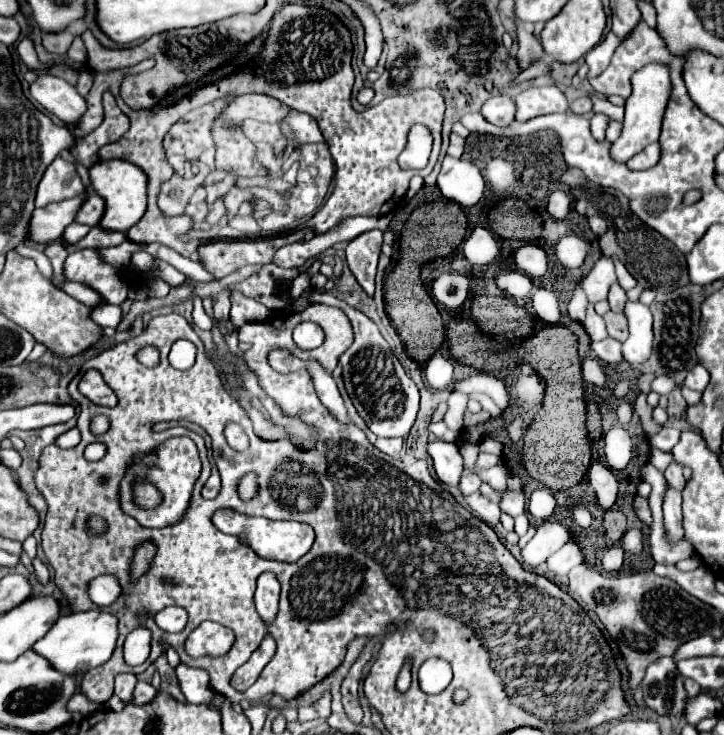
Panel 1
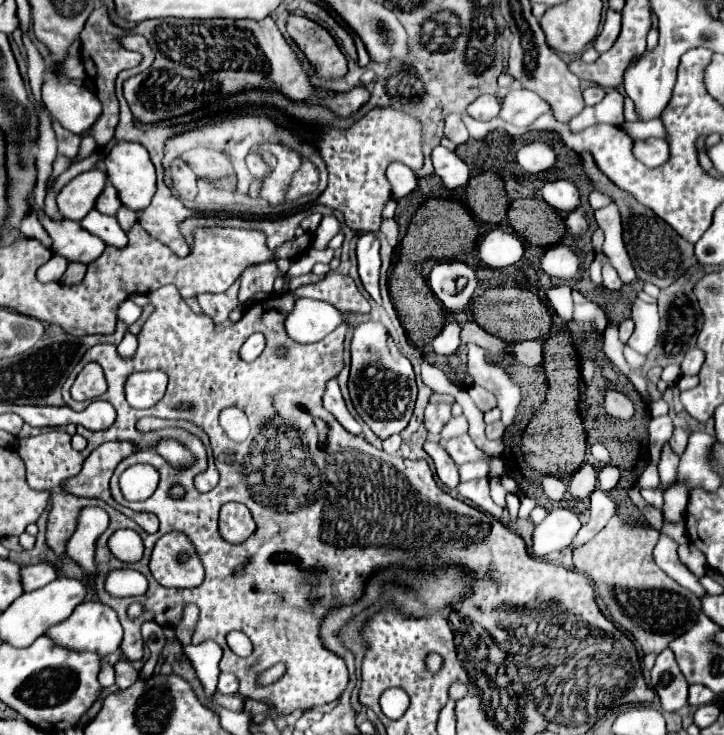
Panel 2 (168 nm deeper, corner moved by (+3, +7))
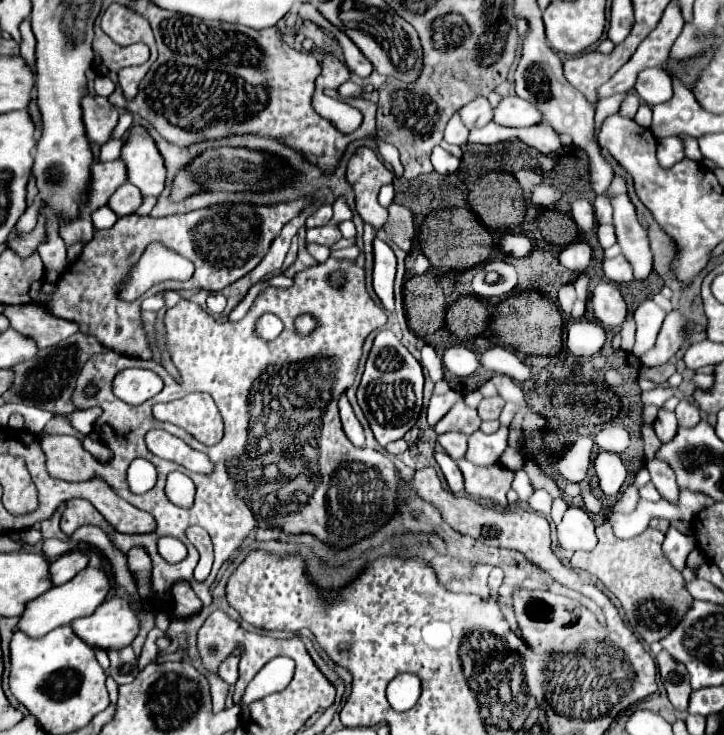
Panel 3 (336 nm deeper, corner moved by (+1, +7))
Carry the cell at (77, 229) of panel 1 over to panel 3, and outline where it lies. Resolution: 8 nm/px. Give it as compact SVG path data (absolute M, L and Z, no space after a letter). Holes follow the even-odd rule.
M100 207L92 213L94 229L110 229L116 221L118 221L118 215L114 211L110 211L108 207Z

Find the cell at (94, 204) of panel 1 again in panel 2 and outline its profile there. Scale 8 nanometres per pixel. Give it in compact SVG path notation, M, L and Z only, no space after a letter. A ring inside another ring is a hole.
M108 183L106 187L104 187L104 193L100 193L100 197L96 199L96 209L100 211L100 213L104 213L104 215L114 215L118 209L120 209L120 199L118 199L118 193L116 193L116 189Z

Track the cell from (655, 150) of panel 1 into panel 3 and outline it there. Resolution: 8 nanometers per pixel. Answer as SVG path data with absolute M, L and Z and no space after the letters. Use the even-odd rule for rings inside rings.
M666 137L658 141L658 161L662 167L672 167L674 163L682 161L684 155L684 143L678 137Z

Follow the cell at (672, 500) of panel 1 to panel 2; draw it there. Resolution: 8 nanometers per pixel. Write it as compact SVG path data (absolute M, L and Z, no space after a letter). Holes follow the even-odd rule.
M666 445L662 451L662 459L658 463L658 473L660 473L660 489L666 491L674 481L676 481L676 467L678 467L678 455L670 451Z

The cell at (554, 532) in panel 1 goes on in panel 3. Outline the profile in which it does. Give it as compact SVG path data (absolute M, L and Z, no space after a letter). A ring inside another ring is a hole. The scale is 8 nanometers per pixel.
M570 507L556 529L558 529L558 543L566 551L578 551L578 549L590 551L598 543L598 537L594 533L596 525L590 519L590 515L580 507Z

